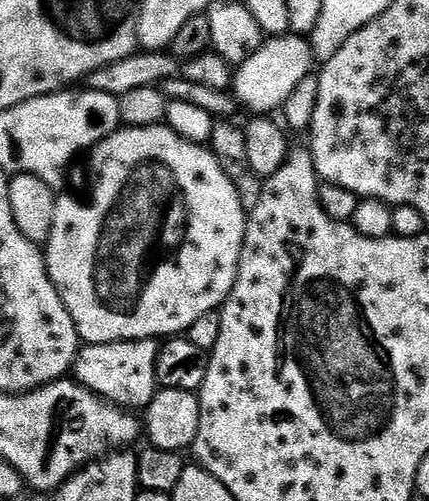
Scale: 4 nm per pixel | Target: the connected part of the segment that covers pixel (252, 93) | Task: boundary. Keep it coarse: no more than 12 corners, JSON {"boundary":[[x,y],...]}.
{"boundary":[[290,31],[236,66],[231,92],[250,114],[284,110],[314,72]]}

